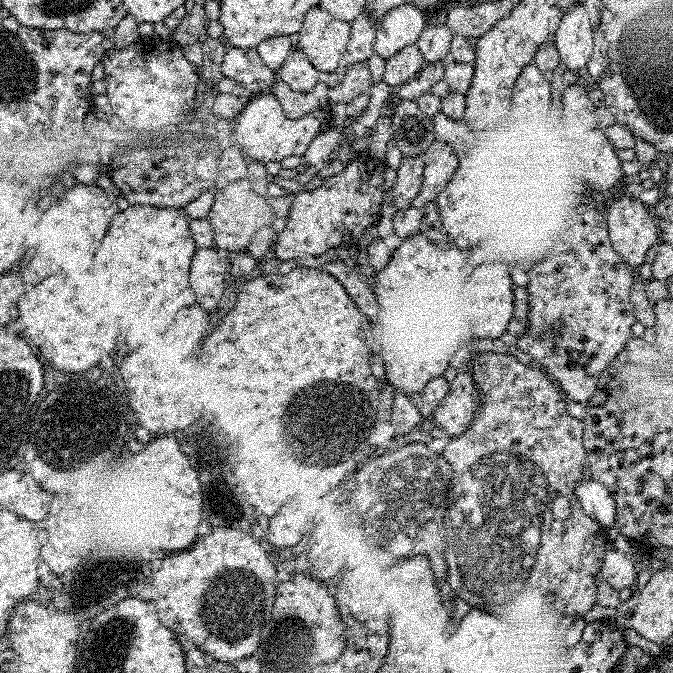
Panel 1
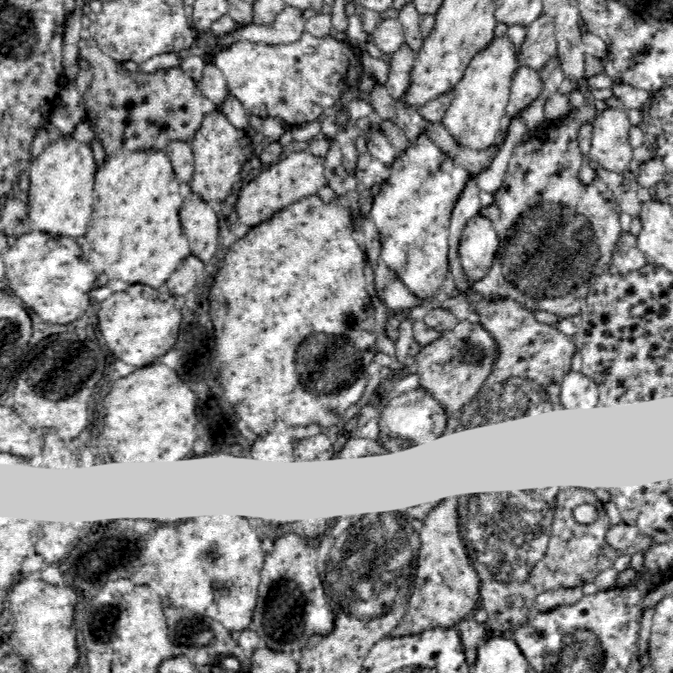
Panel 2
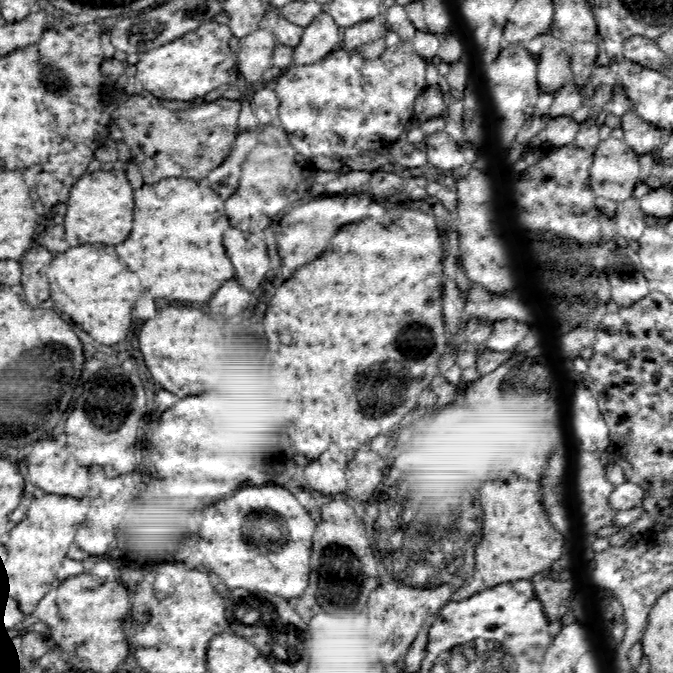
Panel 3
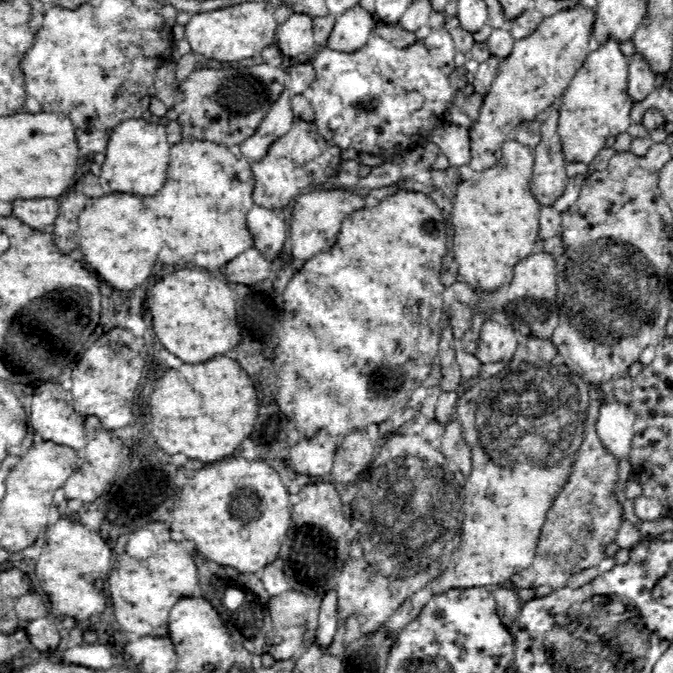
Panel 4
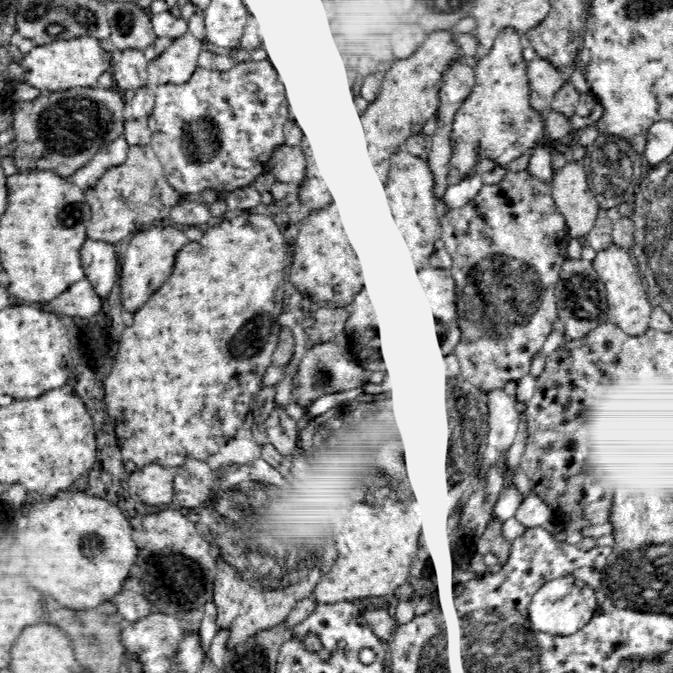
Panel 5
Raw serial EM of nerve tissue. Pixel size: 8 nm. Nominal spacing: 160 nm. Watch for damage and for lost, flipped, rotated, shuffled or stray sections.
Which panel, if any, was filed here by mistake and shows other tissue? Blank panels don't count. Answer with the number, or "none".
none

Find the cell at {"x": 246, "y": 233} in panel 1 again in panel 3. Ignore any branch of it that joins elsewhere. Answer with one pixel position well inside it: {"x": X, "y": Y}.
{"x": 274, "y": 176}

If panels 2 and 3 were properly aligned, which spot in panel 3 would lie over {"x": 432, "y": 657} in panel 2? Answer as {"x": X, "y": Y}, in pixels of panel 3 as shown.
{"x": 498, "y": 625}

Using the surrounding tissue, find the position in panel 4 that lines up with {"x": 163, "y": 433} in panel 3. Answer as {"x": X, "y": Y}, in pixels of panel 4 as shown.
{"x": 167, "y": 393}

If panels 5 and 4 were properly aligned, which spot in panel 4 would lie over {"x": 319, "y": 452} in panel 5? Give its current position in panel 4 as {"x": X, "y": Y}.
{"x": 474, "y": 424}

